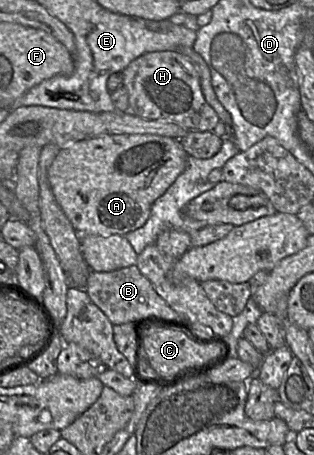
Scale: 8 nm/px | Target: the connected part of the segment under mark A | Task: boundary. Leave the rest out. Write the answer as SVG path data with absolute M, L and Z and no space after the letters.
M103 135L61 147L48 169L54 197L80 235L126 235L142 227L152 204L185 170L189 155L175 138Z

